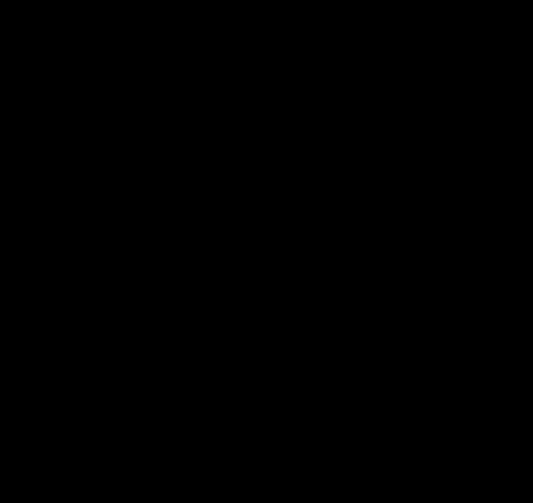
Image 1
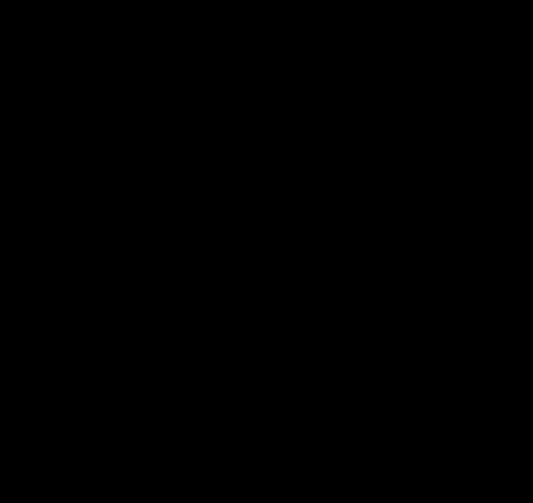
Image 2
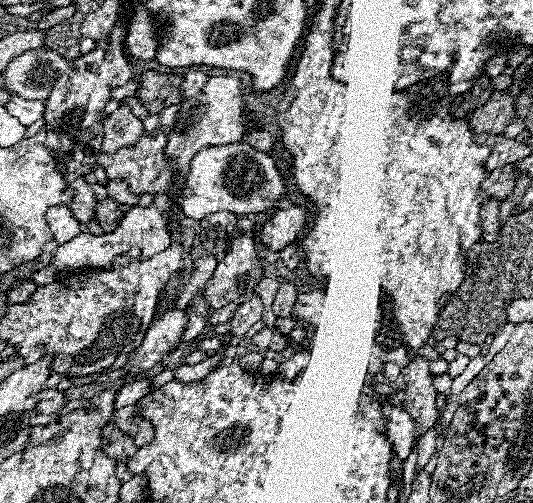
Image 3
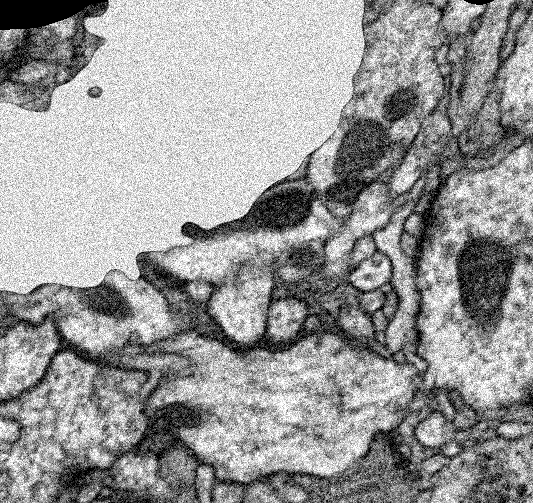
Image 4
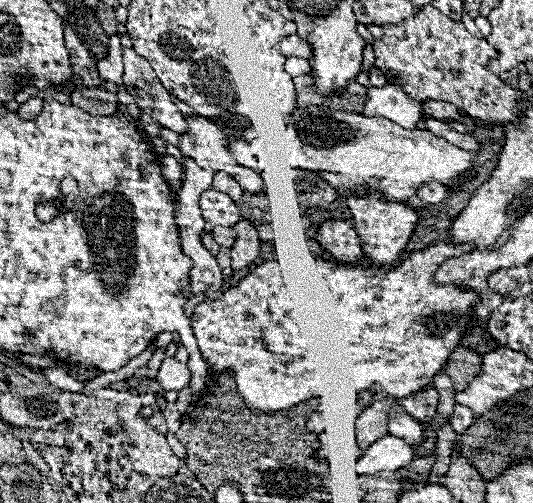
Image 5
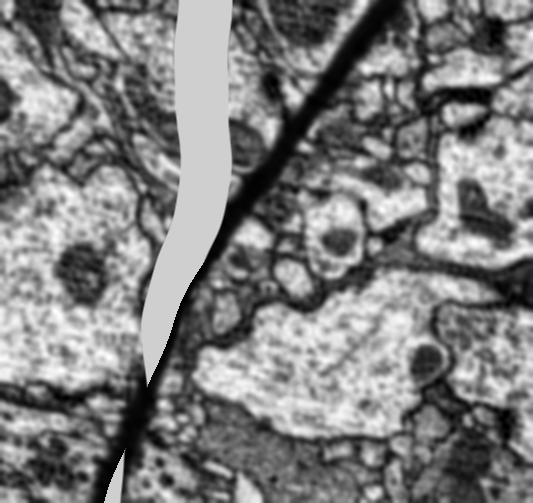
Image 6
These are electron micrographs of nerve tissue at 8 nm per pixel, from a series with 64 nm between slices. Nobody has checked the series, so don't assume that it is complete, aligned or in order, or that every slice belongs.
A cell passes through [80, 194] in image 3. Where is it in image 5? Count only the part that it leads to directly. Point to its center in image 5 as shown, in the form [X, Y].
[292, 46]

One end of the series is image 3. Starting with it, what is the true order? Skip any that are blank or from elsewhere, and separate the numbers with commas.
3, 6, 4, 5

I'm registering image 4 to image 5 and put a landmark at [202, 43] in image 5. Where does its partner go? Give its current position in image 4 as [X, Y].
[367, 106]

